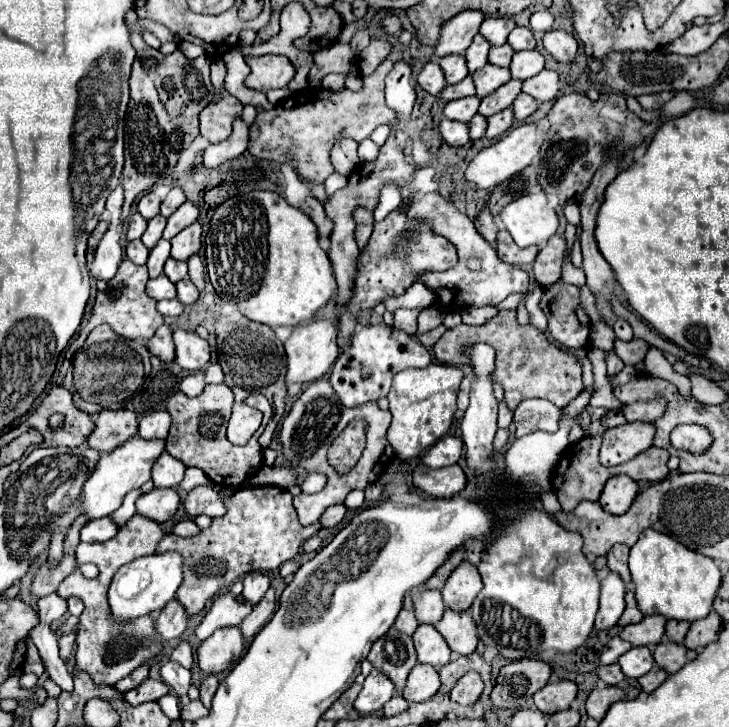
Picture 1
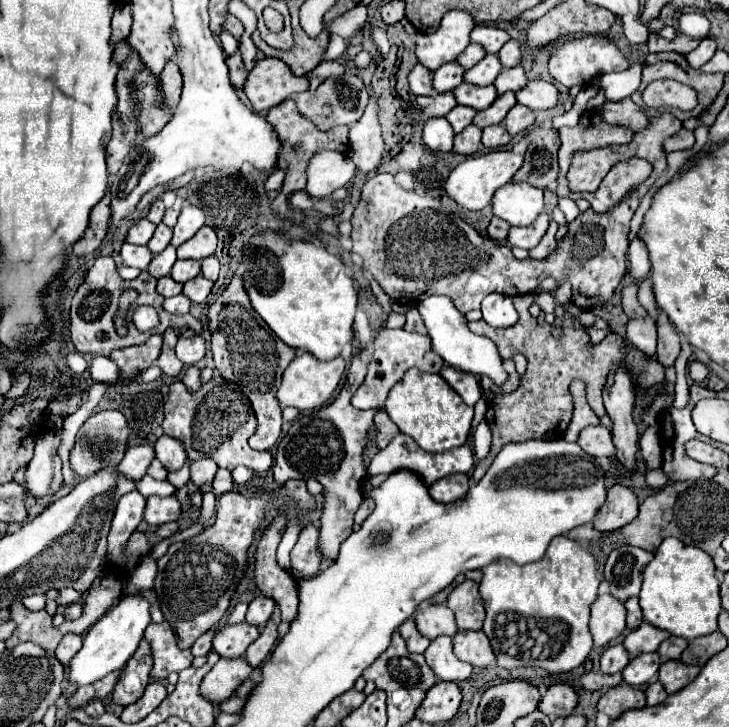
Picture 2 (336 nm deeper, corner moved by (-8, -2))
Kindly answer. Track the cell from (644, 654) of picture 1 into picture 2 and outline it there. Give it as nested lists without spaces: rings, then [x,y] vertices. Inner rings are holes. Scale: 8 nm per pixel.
[[[656,652],[652,654],[640,654],[630,660],[630,664],[622,670],[624,682],[630,686],[642,686],[648,684],[650,678],[656,676],[660,666],[660,656]]]

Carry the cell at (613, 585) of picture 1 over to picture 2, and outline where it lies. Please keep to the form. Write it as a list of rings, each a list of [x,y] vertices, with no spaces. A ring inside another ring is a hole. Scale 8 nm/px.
[[[612,594],[598,596],[592,604],[590,632],[594,636],[594,646],[606,646],[610,640],[618,638],[626,628],[626,608]]]

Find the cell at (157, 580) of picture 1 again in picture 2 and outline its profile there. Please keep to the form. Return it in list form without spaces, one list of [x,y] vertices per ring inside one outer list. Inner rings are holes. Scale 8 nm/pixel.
[[[130,594],[122,596],[118,606],[112,606],[84,636],[82,650],[72,658],[70,662],[70,674],[68,680],[84,686],[100,680],[102,676],[120,670],[126,666],[128,658],[136,652],[146,626],[152,622],[150,618],[150,602],[144,598],[144,594]]]

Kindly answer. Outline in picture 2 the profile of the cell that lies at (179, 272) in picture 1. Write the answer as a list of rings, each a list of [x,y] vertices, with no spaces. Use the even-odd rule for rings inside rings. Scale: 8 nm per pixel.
[[[176,260],[170,274],[176,282],[184,284],[184,282],[188,282],[188,280],[192,280],[200,274],[200,262],[196,262],[196,260]]]

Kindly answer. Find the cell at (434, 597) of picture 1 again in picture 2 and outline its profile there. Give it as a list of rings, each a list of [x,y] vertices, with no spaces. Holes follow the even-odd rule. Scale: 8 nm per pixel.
[[[428,604],[424,608],[418,608],[414,618],[420,634],[428,640],[434,640],[440,634],[454,636],[458,630],[454,614],[452,610],[448,610],[446,604]]]

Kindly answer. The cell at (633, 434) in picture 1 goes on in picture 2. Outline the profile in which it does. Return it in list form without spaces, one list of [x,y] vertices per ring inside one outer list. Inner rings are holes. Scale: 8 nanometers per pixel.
[[[588,426],[582,430],[578,444],[582,450],[594,458],[612,458],[614,456],[614,444],[612,444],[612,434],[606,426]]]

